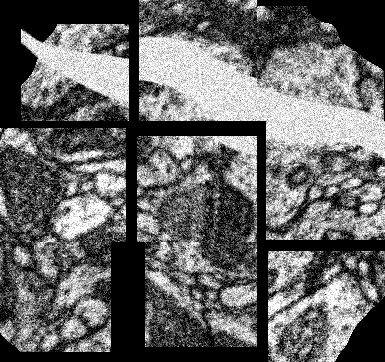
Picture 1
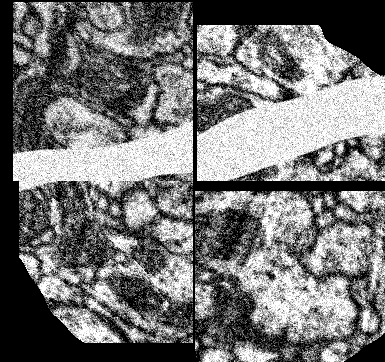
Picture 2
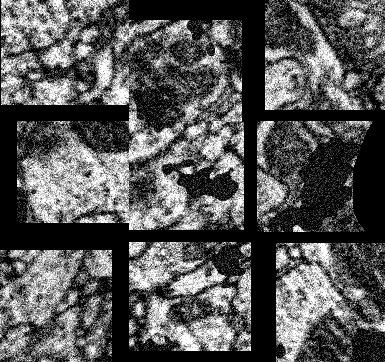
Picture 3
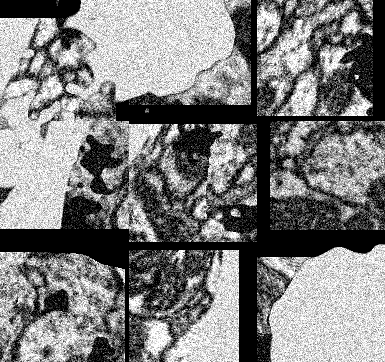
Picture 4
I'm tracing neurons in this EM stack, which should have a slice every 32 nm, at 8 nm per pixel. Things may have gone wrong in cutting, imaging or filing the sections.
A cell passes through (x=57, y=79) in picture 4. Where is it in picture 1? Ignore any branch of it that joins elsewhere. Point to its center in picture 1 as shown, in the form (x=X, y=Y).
(x=146, y=222)

